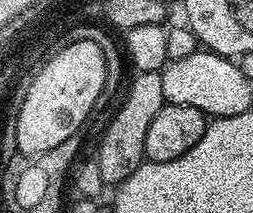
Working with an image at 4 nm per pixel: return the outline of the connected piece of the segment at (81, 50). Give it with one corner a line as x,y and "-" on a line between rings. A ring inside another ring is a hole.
79,43
58,56
42,72
37,83
33,84
33,90
25,102
20,131
17,132
21,147
27,151
37,151
41,155
80,132
83,128
81,126
88,121
93,106
100,101
101,94
105,91
105,78
107,72
102,68
101,54
93,44

